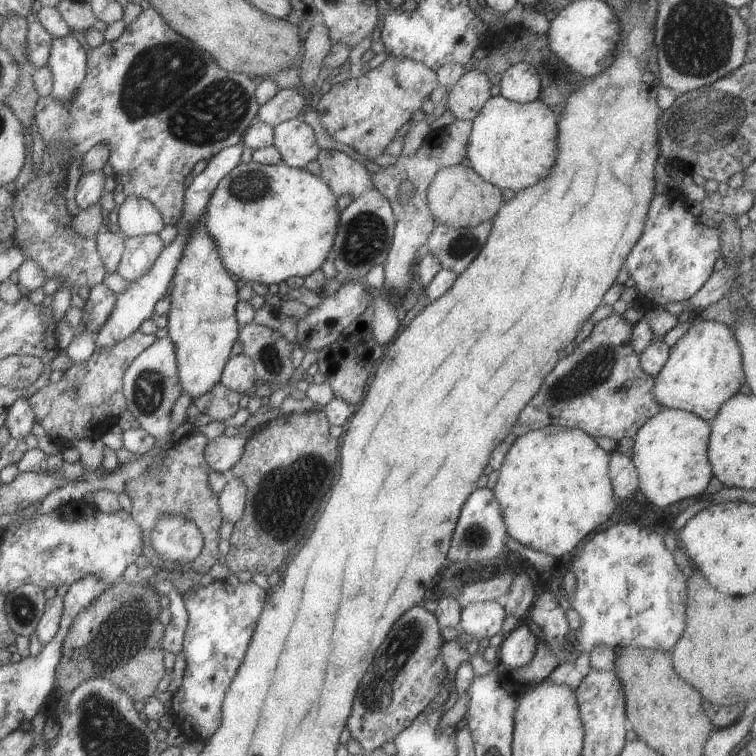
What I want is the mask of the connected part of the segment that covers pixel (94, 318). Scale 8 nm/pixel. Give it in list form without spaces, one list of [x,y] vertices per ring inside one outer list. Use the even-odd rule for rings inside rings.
[[[102,283],[93,285],[82,308],[80,323],[72,328],[74,336],[77,336],[81,331],[97,332],[111,314],[115,301],[116,294],[105,285]]]

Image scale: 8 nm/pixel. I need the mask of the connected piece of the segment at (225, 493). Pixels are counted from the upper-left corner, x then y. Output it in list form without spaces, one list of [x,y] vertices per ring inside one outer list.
[[[228,475],[218,501],[223,521],[235,524],[243,516],[246,488],[238,475]]]

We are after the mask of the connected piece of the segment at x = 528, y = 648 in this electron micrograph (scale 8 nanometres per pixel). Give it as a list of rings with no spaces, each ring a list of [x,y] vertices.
[[[517,626],[500,642],[499,660],[505,667],[514,669],[531,662],[535,652],[536,636],[531,634],[528,626]]]

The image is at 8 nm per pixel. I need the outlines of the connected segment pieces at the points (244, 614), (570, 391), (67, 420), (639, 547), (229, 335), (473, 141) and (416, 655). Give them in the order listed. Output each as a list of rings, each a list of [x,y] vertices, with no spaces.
[[[210,580],[209,584],[204,587],[189,588],[181,596],[188,614],[182,642],[182,653],[186,663],[181,684],[178,690],[172,694],[172,706],[168,712],[172,718],[172,724],[177,725],[178,732],[183,736],[184,741],[189,743],[206,742],[219,728],[221,722],[220,706],[224,692],[243,660],[256,620],[262,613],[264,602],[267,600],[267,591],[252,581],[231,586],[224,580]]]
[[[615,313],[596,322],[591,334],[588,334],[569,356],[561,358],[557,362],[557,368],[553,368],[551,374],[547,374],[547,378],[543,378],[543,386],[521,410],[510,432],[518,437],[547,425],[555,425],[557,428],[581,429],[593,438],[607,436],[614,441],[621,441],[622,438],[633,439],[639,427],[648,418],[655,416],[663,406],[657,402],[651,392],[654,377],[640,367],[638,354],[632,349],[630,343],[632,326],[633,324]]]
[[[132,332],[111,348],[96,348],[85,362],[73,363],[71,368],[63,371],[58,382],[49,382],[34,392],[26,401],[46,436],[56,443],[68,445],[71,440],[97,439],[115,424],[119,414],[126,409],[122,393],[123,373],[135,355],[143,352],[155,339],[153,333]]]
[[[635,523],[613,525],[597,532],[591,540],[585,541],[571,561],[570,570],[576,578],[576,589],[569,600],[569,608],[577,612],[581,626],[575,631],[574,647],[581,653],[587,653],[597,645],[610,646],[617,650],[622,647],[642,649],[661,649],[671,652],[675,640],[679,640],[683,622],[685,622],[685,600],[687,578],[675,565],[671,551],[662,541],[662,535],[652,528]]]
[[[201,222],[190,233],[171,284],[167,336],[175,347],[180,392],[189,394],[193,401],[220,382],[231,346],[238,339],[239,328],[235,318],[238,289],[223,268],[215,243]]]
[[[504,96],[489,97],[472,120],[466,146],[466,157],[470,167],[484,180],[497,188],[508,188],[513,192],[533,186],[543,180],[557,156],[557,116],[538,98],[526,103],[516,103]]]
[[[423,603],[413,605],[393,622],[387,636],[377,647],[371,664],[357,685],[351,714],[347,717],[345,726],[350,738],[357,740],[366,753],[381,748],[385,742],[391,742],[396,734],[407,728],[419,713],[438,699],[439,686],[446,686],[448,692],[451,690],[448,672],[440,653],[440,646],[445,641],[440,637],[439,629],[435,615],[427,611]]]

